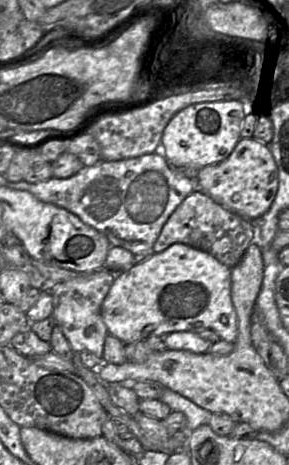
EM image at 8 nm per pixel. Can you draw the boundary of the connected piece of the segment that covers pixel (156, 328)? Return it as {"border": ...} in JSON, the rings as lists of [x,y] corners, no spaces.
{"border":[[[174,243],[164,251],[154,253],[142,262],[116,273],[102,302],[101,316],[108,334],[124,344],[178,331],[197,334],[201,330],[210,329],[218,334],[220,340],[233,343],[238,335],[237,315],[231,297],[231,269],[211,254],[182,243]]]}

